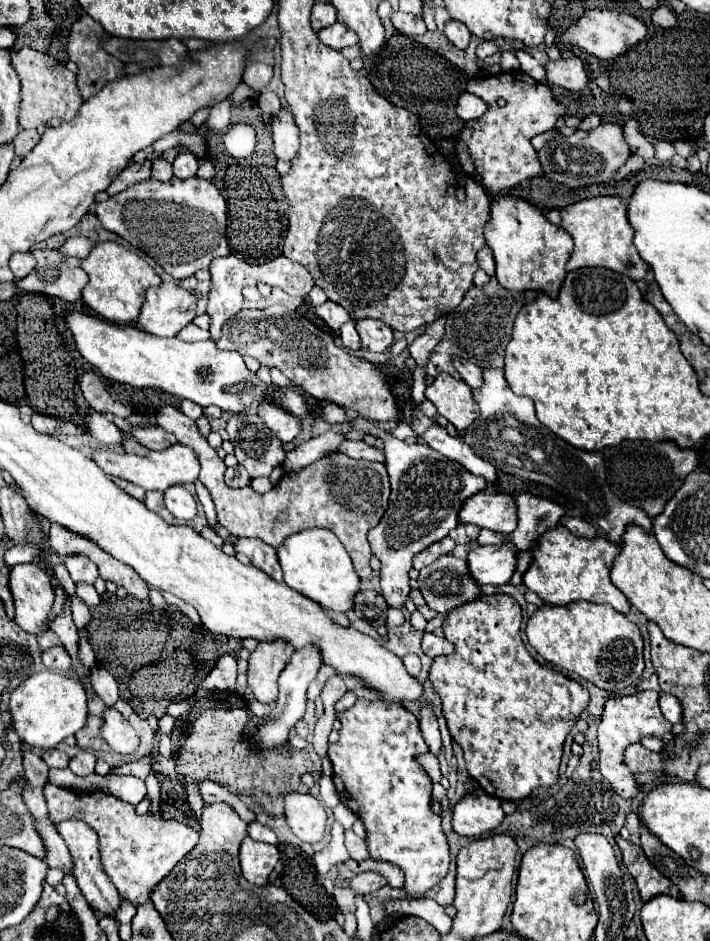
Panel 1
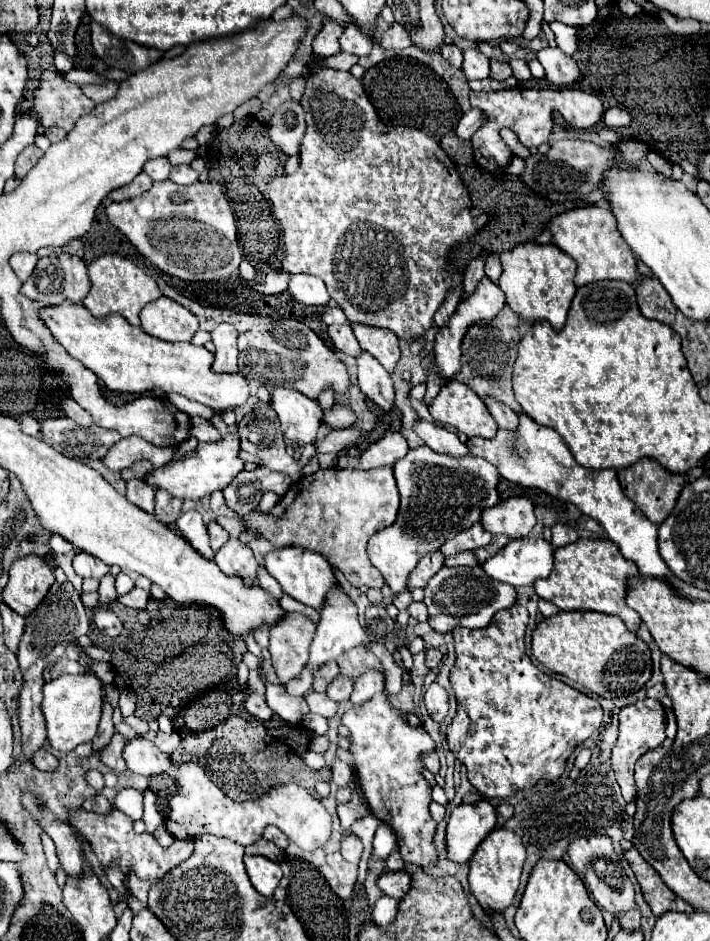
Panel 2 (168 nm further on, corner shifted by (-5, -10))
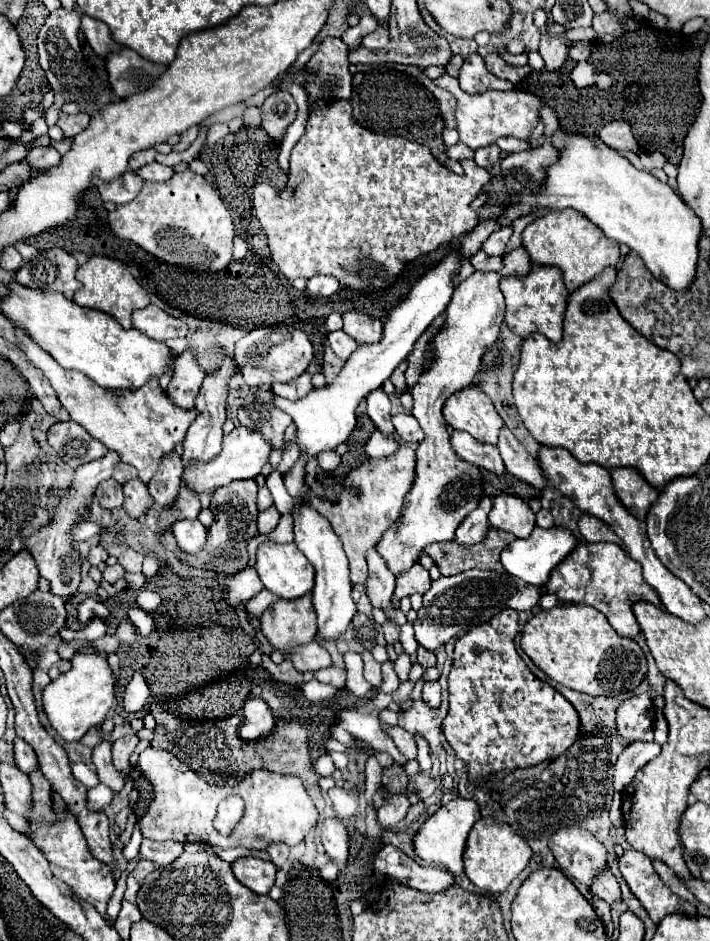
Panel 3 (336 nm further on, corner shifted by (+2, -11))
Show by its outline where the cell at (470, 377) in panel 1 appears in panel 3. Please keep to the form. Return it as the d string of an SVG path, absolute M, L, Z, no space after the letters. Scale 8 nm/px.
M508 426L504 430L500 430L498 450L500 450L502 460L510 474L532 484L534 488L546 488L546 480L540 472L538 462L526 452L526 448L516 440L516 436L510 432Z

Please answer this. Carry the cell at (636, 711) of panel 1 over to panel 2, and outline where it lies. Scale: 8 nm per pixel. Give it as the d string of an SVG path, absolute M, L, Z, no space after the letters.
M643 699L643 701L637 701L633 705L627 705L621 709L619 713L619 739L613 747L613 755L611 755L611 765L615 769L615 777L617 777L617 783L623 791L623 799L625 801L633 801L635 799L635 781L633 781L633 767L635 767L635 761L659 747L665 739L665 709L663 705L657 701L657 699Z

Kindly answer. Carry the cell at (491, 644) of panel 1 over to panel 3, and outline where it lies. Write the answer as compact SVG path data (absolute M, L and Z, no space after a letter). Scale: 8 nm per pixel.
M504 610L484 626L472 628L454 644L454 662L448 676L450 710L442 722L442 732L454 754L464 760L468 780L474 786L486 784L490 776L500 770L516 770L550 762L564 754L580 734L580 716L574 706L550 684L538 680L518 656L514 646L516 632L518 612Z

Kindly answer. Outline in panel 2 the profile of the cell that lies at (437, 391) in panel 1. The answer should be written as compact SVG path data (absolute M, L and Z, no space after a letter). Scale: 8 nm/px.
M451 381L447 387L441 387L429 411L437 423L449 425L467 437L479 435L491 439L499 429L483 399L461 381Z

